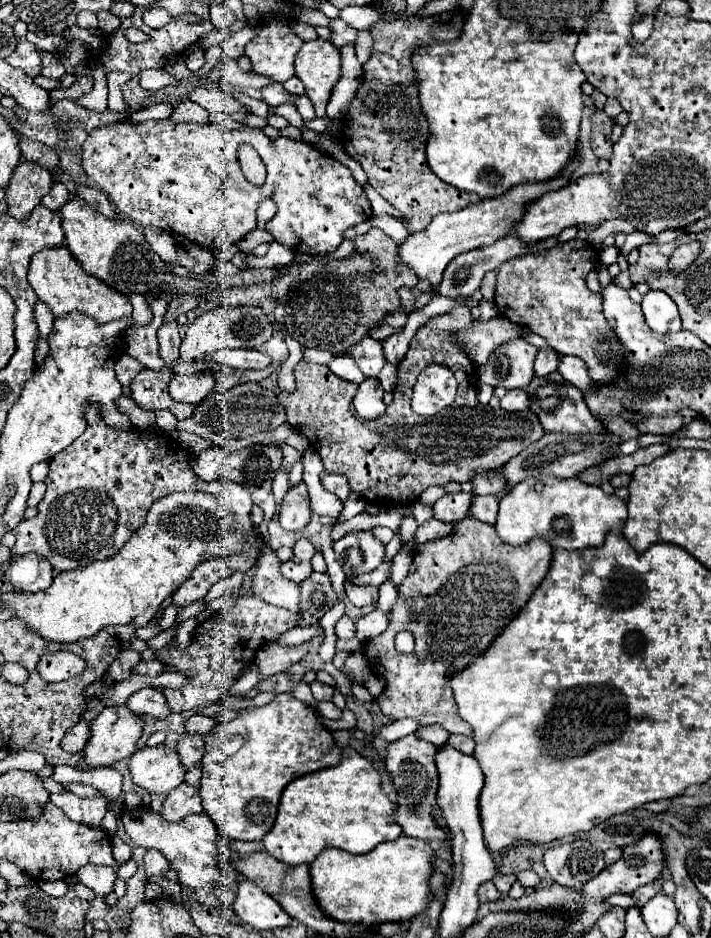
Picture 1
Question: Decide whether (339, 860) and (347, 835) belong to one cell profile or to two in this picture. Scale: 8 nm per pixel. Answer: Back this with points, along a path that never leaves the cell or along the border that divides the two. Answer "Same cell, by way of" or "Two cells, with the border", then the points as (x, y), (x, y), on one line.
Two cells, with the border (309, 865), (316, 859), (316, 856), (320, 855), (322, 850), (329, 847), (339, 848), (353, 855), (360, 855), (367, 854), (376, 846), (386, 842)

